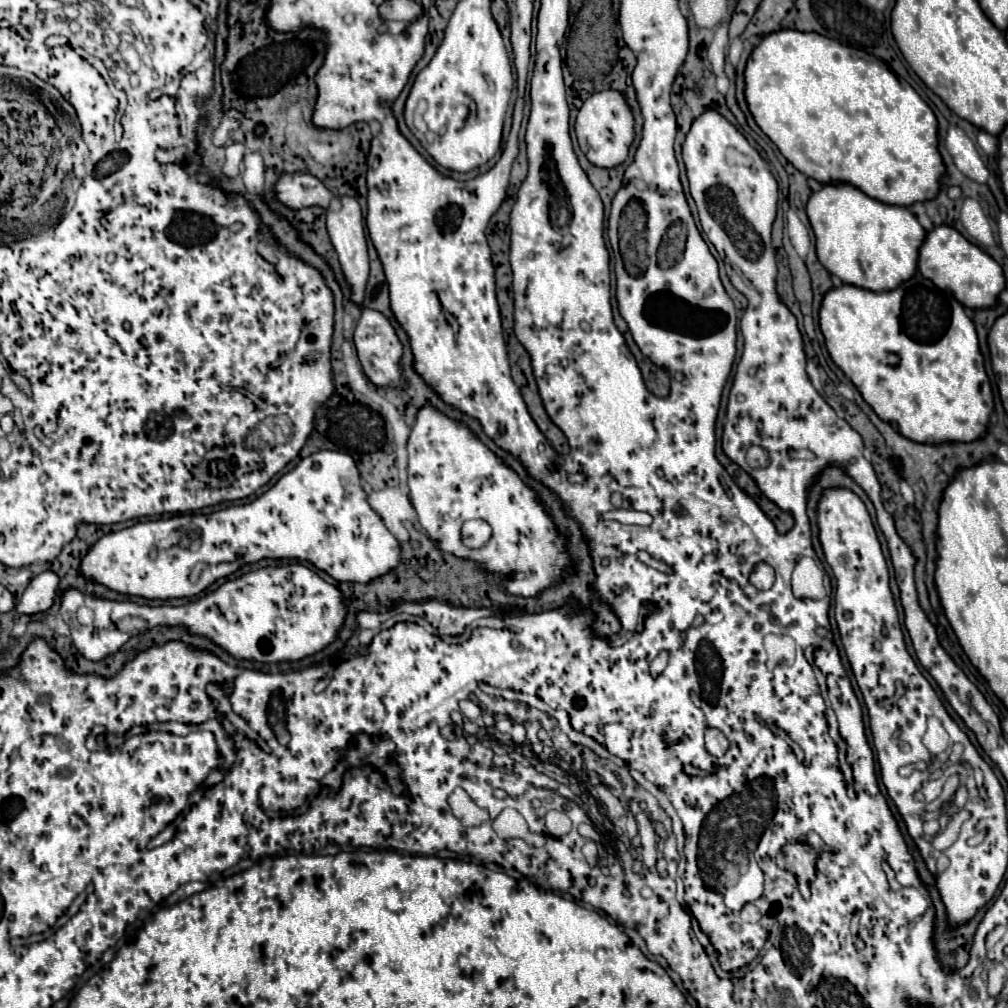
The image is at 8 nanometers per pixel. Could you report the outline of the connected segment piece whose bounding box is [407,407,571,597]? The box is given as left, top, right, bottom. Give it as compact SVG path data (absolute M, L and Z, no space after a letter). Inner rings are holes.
M423 407L417 415L415 427L409 435L409 465L407 465L407 477L409 477L409 489L411 489L411 501L417 511L419 523L425 529L425 533L431 533L443 549L449 553L455 553L457 557L471 557L473 561L479 561L479 565L487 565L491 573L507 575L503 579L503 587L507 593L533 597L541 589L545 589L549 583L563 577L565 567L571 563L569 555L565 553L565 541L559 537L553 519L547 515L545 507L537 501L537 495L533 489L529 489L515 471L511 471L499 457L495 457L465 425L451 421L443 413L439 413L433 407ZM469 519L483 519L491 525L493 535L487 541L483 549L467 549L461 541L461 527L459 521ZM515 573L523 573L523 579L517 579Z

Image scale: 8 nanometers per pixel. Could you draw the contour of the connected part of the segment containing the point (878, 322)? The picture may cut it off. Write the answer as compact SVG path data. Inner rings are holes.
M921 273L903 283L899 289L885 293L873 293L853 285L831 289L823 297L819 323L825 335L827 351L835 365L857 387L873 411L897 433L927 445L939 445L943 441L971 443L985 437L995 405L975 325L955 297L943 293L927 279L923 285Z

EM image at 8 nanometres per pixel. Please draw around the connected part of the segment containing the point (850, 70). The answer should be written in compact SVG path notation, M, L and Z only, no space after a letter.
M793 29L771 33L755 47L751 61L747 61L745 97L755 123L777 145L781 155L821 185L849 183L881 203L901 207L937 197L945 163L939 153L935 113L885 63L865 61L863 51L817 33L799 33Z

